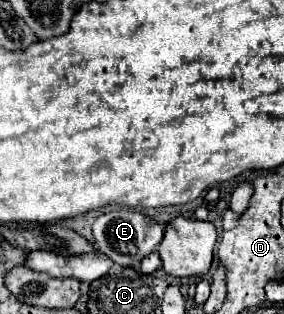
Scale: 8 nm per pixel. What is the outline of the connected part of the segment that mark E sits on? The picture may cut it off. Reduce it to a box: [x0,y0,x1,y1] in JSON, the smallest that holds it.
[93,209,163,267]

